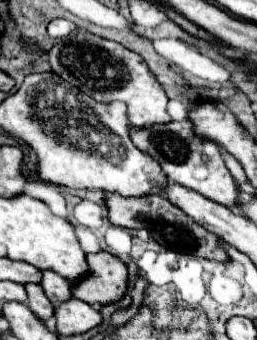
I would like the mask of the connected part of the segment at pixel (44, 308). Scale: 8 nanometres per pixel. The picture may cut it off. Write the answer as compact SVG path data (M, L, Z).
M25 285L25 289L27 289L27 295L29 295L29 299L27 299L29 309L31 309L39 319L43 319L43 321L47 321L49 317L53 317L55 307L53 307L53 303L45 297L43 287L41 287L41 285Z

